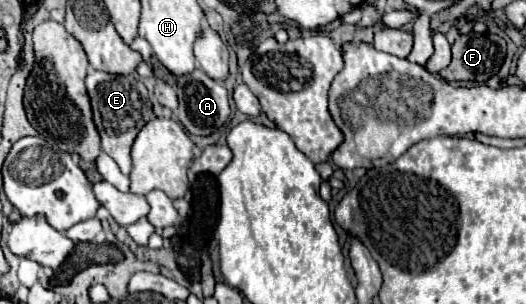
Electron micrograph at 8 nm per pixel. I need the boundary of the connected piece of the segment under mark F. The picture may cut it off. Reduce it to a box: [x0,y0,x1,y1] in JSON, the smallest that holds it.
[440,34,506,82]

